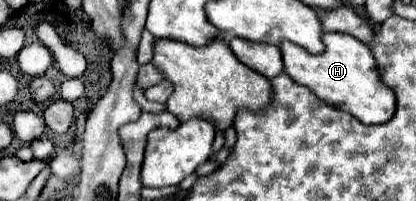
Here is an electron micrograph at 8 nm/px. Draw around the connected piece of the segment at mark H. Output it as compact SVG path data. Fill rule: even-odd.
M324 34L324 44L326 44L326 50L322 54L308 54L304 48L284 40L284 44L280 44L280 50L282 50L282 56L284 56L284 72L296 84L302 84L302 86L310 88L326 104L330 104L334 108L340 108L344 112L350 112L362 124L384 124L384 122L388 122L396 112L396 96L382 82L372 50L364 42L360 42L360 40L356 40L348 34Z

